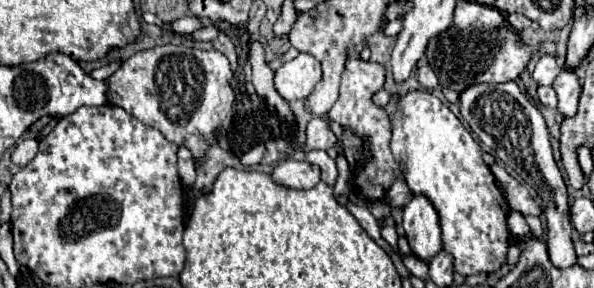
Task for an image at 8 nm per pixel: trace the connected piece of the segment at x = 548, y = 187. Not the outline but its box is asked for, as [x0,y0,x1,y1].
[461,82,577,268]

